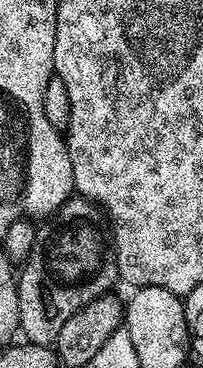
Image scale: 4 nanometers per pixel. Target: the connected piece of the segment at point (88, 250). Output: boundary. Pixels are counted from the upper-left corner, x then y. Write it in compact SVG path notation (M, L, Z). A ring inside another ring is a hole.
M71 197L46 223L49 223L46 227L37 227L35 245L31 245L17 276L20 334L41 347L50 346L56 340L71 313L83 309L83 305L100 295L110 294L114 290L113 282L119 279L111 223L96 202Z

